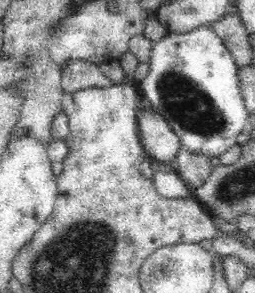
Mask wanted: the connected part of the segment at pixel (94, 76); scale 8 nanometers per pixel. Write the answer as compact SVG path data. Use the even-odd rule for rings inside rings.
M69 60L61 72L61 86L65 92L79 92L89 88L111 88L117 86L109 76L87 60Z

